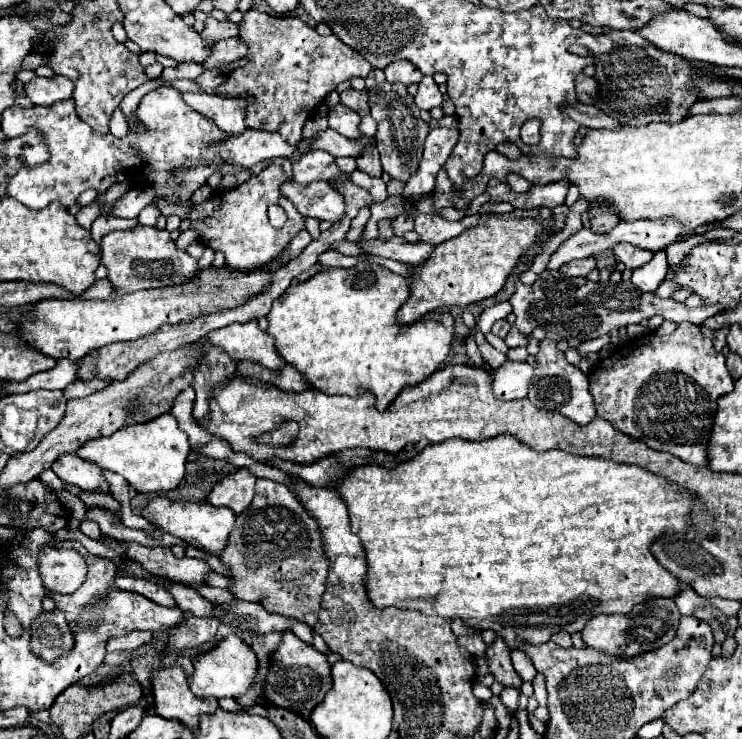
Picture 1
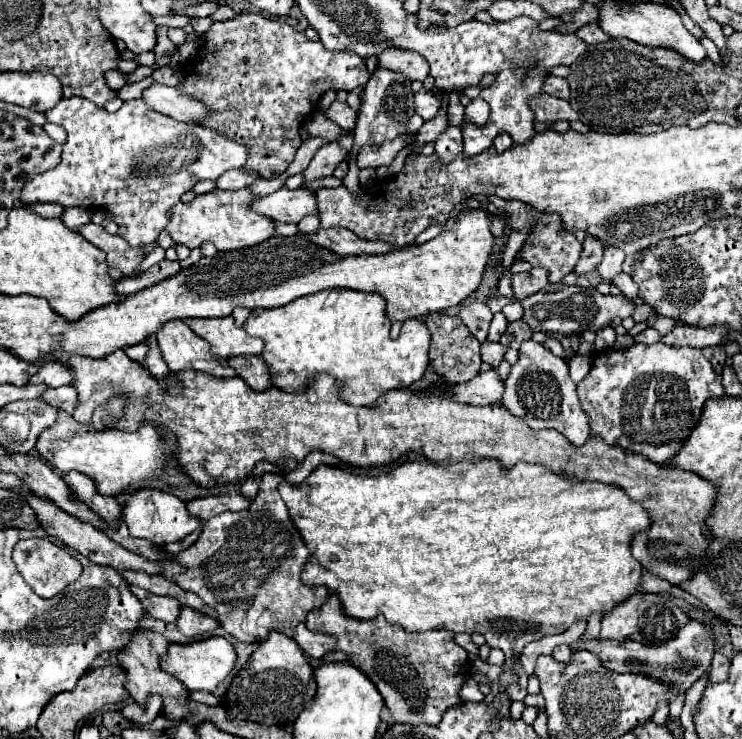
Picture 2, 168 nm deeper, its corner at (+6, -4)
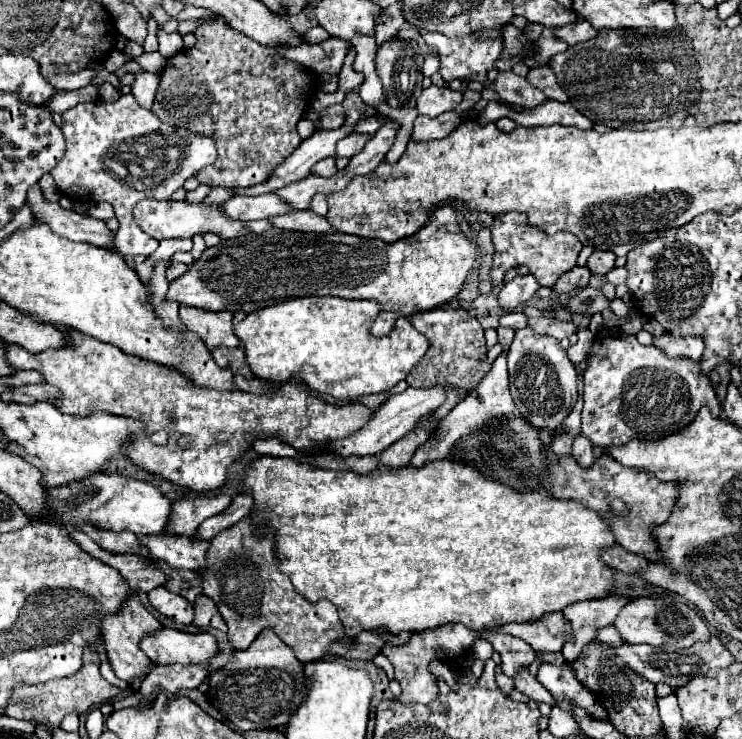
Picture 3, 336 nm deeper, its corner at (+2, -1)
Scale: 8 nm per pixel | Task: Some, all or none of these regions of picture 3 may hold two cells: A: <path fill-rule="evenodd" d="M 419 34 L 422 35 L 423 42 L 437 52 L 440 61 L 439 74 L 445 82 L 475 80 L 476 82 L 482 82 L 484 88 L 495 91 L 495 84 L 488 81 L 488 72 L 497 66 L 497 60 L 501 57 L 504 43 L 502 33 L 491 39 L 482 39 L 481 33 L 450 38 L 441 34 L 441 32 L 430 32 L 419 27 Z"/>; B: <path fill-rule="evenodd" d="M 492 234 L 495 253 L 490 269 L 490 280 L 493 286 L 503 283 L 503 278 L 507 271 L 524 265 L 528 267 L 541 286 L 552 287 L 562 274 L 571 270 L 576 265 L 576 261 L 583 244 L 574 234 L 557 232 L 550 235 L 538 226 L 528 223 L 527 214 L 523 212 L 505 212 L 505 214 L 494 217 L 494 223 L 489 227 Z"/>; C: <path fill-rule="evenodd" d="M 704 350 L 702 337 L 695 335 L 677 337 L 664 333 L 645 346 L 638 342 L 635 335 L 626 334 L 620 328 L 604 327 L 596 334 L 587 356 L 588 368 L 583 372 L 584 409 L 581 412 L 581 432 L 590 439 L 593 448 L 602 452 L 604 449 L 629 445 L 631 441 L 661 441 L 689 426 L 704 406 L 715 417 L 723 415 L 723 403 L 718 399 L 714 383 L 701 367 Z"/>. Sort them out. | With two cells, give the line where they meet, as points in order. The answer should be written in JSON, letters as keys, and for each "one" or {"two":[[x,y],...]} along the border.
{"A":"one","B":"one","C":{"two":[[652,343],[658,348],[663,349],[670,357],[687,356],[700,361]]}}

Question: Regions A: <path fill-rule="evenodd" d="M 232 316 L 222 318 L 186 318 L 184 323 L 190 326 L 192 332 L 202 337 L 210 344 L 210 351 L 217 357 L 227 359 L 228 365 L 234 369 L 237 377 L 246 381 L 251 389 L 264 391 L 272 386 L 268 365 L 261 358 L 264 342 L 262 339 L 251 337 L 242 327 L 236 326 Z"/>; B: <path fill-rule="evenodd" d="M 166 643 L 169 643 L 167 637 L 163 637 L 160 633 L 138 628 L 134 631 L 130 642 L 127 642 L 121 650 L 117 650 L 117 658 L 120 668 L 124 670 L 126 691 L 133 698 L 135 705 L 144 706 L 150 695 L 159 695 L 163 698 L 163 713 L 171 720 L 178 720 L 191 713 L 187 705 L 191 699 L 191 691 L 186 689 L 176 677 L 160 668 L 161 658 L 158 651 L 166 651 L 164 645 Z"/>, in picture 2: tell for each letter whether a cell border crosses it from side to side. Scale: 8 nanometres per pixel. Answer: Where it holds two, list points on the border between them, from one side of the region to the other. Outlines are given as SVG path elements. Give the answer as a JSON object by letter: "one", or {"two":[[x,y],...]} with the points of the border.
{"A":{"two":[[260,356],[237,355],[230,356],[227,359]]},"B":"one"}

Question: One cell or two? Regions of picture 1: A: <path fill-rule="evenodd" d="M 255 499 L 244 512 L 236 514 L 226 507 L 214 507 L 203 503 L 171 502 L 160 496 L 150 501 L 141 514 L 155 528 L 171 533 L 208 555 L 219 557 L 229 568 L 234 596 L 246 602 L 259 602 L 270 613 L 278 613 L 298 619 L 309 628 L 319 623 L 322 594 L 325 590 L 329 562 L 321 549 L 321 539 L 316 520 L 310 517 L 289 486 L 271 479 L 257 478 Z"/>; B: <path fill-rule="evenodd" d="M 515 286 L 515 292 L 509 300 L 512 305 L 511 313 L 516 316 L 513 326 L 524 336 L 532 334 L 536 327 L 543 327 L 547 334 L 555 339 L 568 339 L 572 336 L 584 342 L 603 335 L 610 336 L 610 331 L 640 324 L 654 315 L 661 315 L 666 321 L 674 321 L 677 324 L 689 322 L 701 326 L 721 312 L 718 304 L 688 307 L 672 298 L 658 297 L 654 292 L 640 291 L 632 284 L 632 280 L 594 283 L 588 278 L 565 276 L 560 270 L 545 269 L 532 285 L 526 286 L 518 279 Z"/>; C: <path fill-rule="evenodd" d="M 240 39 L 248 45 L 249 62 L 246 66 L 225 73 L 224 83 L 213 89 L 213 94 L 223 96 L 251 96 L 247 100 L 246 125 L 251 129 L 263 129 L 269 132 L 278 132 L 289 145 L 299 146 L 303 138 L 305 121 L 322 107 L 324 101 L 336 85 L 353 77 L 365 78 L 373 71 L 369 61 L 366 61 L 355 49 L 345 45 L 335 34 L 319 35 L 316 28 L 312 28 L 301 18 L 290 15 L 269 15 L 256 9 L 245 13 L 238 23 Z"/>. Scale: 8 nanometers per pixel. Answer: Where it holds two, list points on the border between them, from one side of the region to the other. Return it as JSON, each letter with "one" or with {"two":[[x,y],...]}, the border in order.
{"A":{"two":[[237,514],[227,542],[219,555],[220,557]]},"B":"one","C":"one"}

